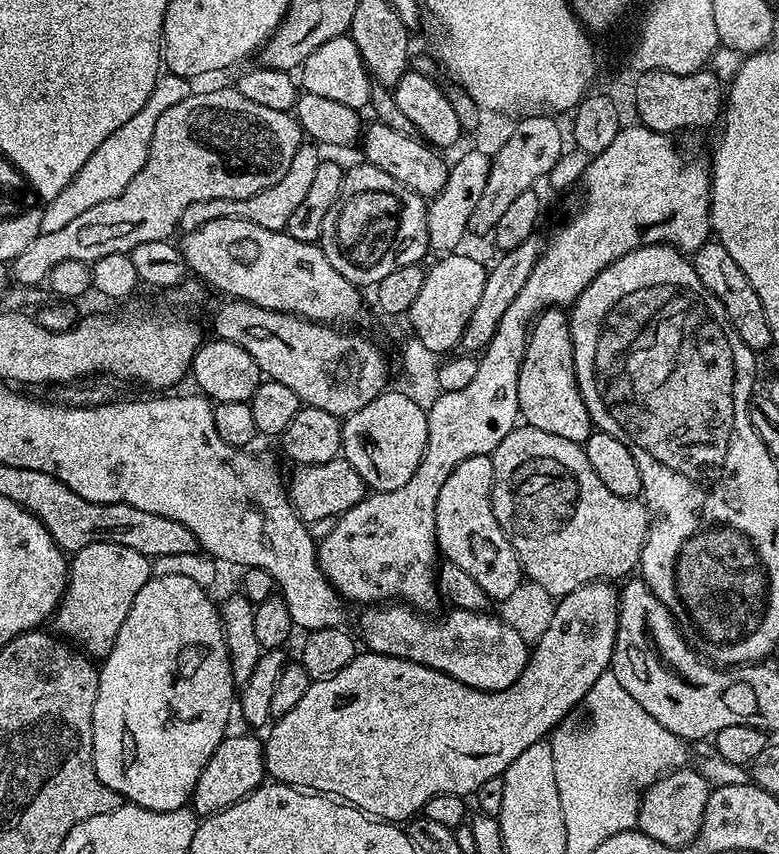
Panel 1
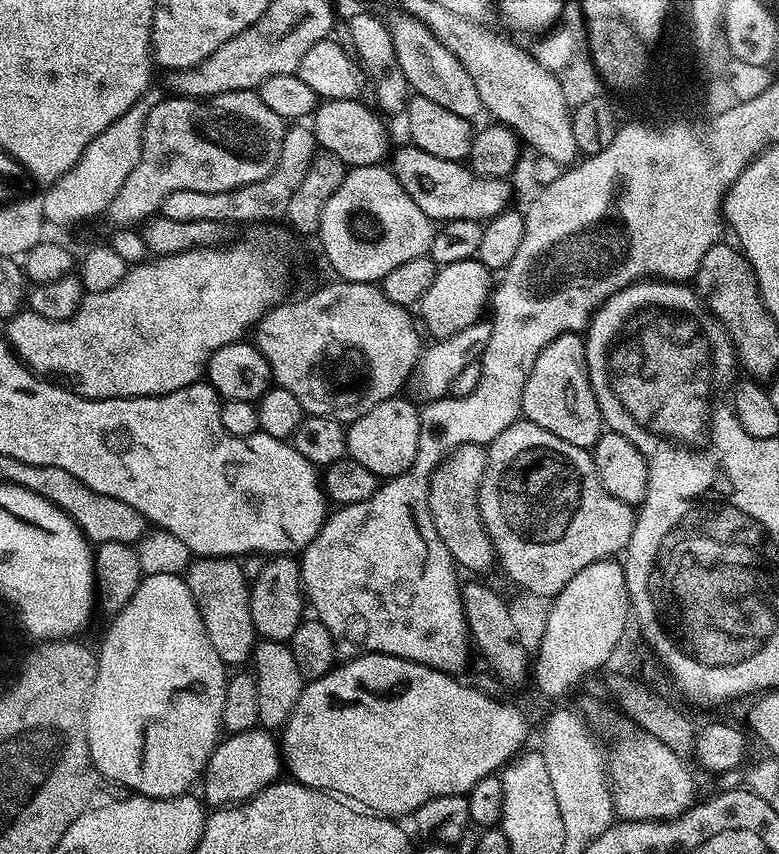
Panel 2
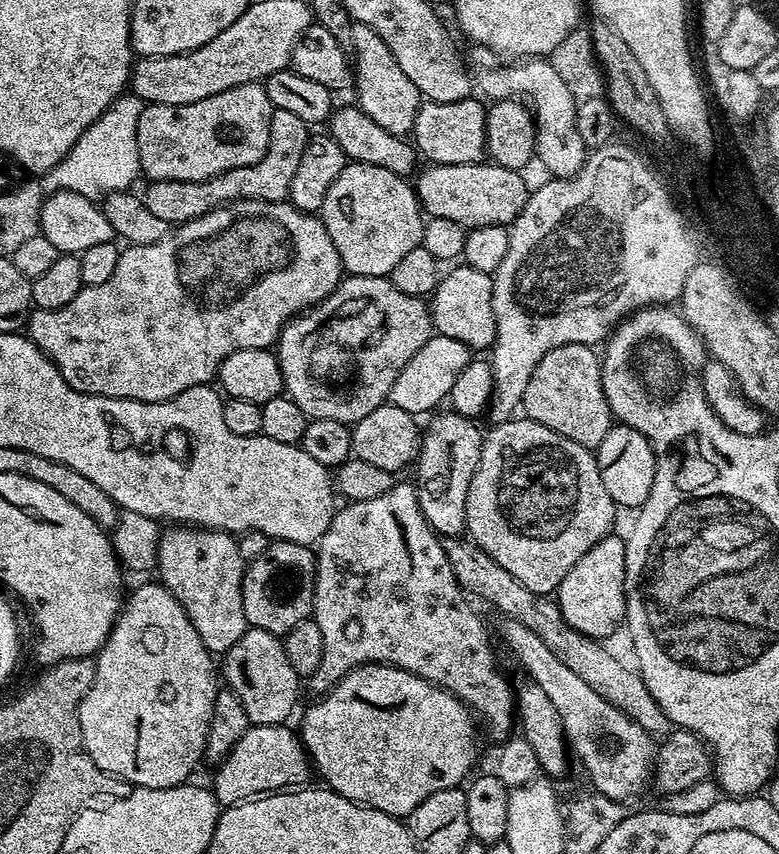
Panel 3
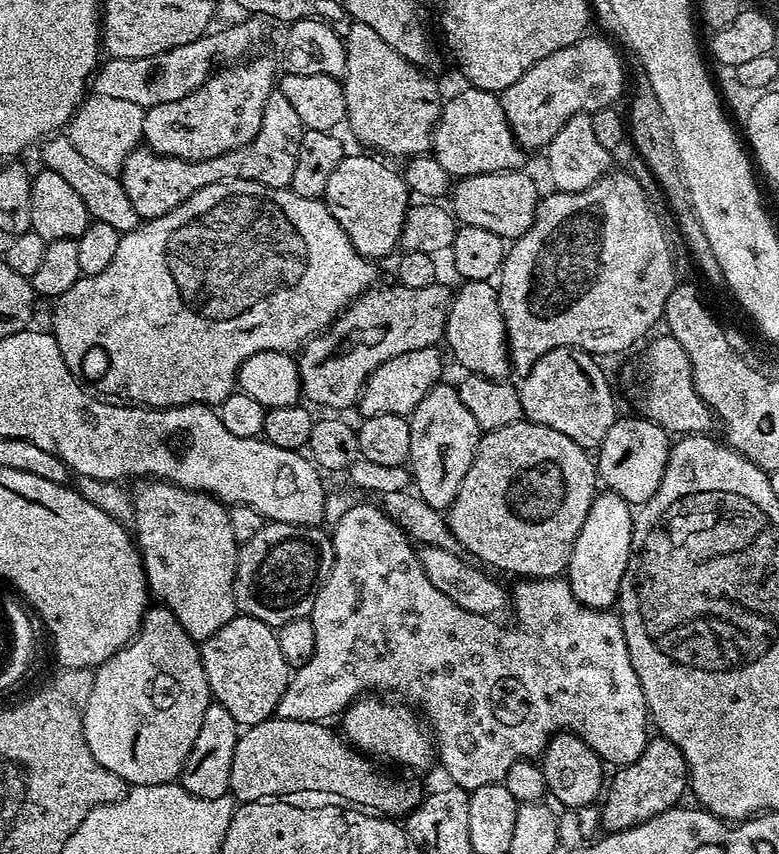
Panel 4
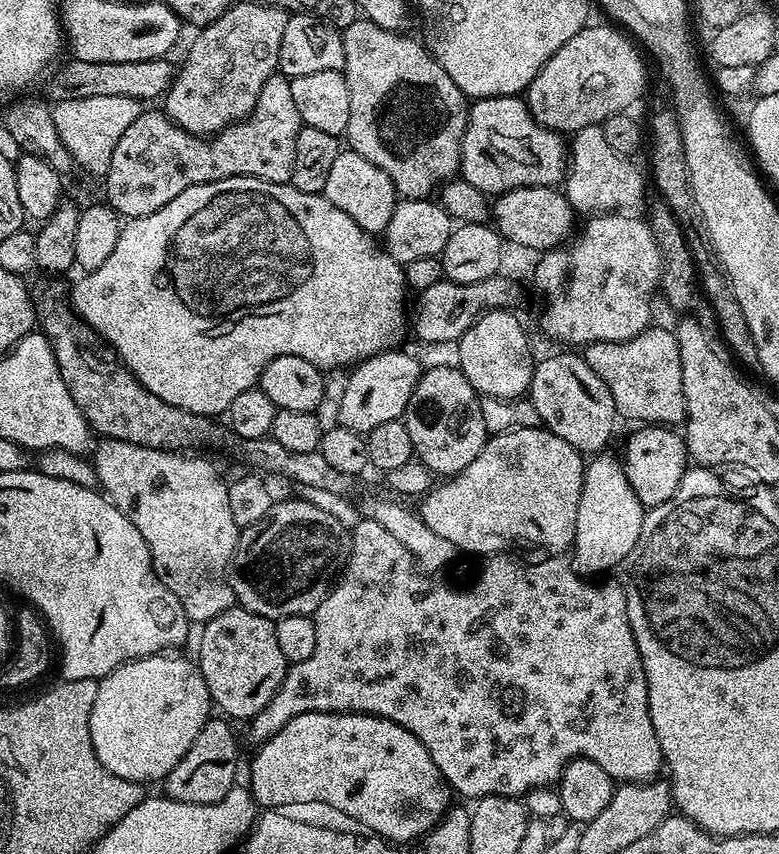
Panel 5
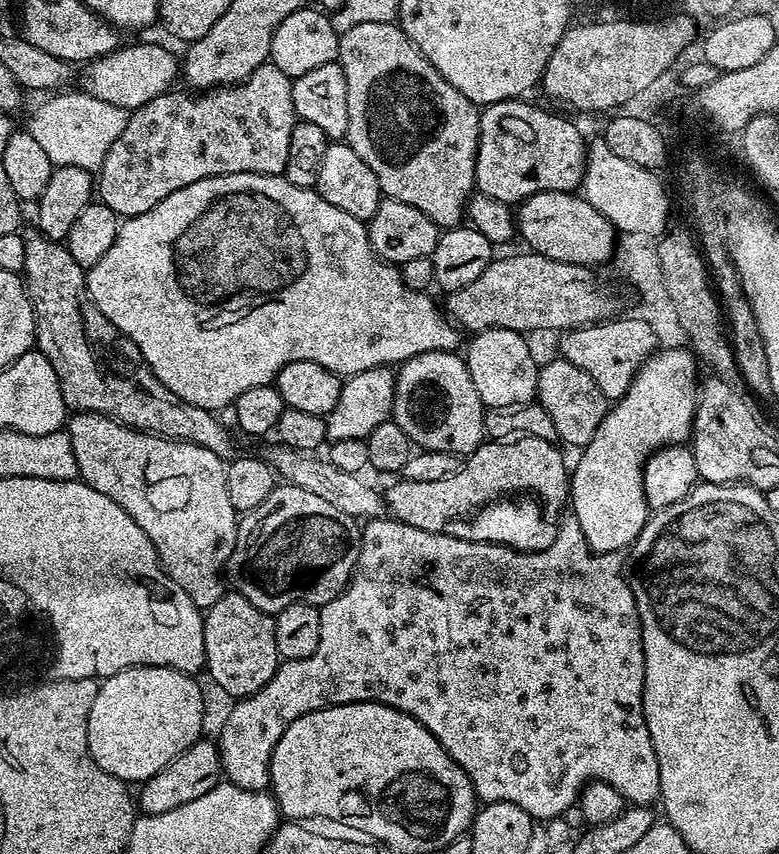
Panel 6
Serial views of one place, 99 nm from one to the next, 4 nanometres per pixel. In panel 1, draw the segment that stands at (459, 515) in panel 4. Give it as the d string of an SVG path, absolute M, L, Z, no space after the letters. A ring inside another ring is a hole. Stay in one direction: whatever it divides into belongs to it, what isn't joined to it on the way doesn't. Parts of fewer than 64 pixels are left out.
M517 426L512 429L510 434L506 434L506 438L502 438L502 442L498 442L498 446L492 451L491 457L494 466L494 486L492 487L494 518L498 518L498 526L502 526L506 538L514 546L514 550L520 559L523 575L529 581L542 586L543 590L548 591L550 595L559 598L578 590L578 586L586 586L595 580L616 582L619 576L625 575L624 577L627 577L637 571L642 546L648 537L648 521L650 519L648 509L639 499L610 494L610 490L606 490L606 486L602 486L598 474L594 474L594 466L590 466L590 458L586 458L581 445L566 442L566 438L558 438L555 434L546 434L546 430Z

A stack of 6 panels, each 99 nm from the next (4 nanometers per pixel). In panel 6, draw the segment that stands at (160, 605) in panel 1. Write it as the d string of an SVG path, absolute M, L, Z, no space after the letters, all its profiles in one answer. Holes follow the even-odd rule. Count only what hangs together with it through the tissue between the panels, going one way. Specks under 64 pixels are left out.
M127 668L100 684L90 706L90 754L106 774L125 782L149 780L197 740L204 728L204 696L193 677L173 668Z

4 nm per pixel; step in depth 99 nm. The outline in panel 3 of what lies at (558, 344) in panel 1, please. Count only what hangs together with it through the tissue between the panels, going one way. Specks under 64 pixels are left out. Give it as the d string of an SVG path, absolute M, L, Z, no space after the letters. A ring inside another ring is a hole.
M567 344L550 350L534 366L534 374L526 382L523 415L546 426L546 430L554 430L554 434L562 434L562 438L570 438L570 442L578 442L578 446L594 450L614 423L602 390L600 361L597 349L587 344Z

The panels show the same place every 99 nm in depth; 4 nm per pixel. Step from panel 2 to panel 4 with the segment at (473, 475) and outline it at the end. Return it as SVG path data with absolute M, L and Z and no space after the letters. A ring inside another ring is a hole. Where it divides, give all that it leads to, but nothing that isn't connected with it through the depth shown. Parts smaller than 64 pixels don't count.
M441 382L428 391L422 402L418 402L408 417L408 425L411 483L430 506L447 510L454 502L462 486L462 478L466 478L466 470L470 470L479 449L482 433L478 422L474 422L474 414L470 414L470 410L466 410L462 403L459 387L452 385L451 388L447 382Z

